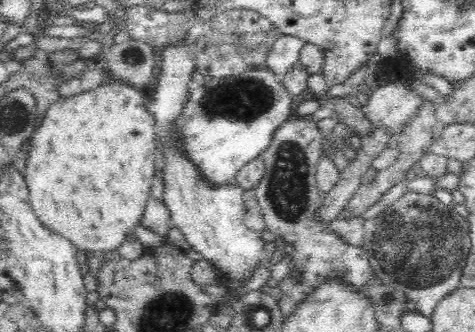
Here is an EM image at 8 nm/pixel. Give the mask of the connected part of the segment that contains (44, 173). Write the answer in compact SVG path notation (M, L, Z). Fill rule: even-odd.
M120 81L104 82L94 90L59 98L46 110L42 125L29 139L23 175L31 207L44 226L69 239L77 250L95 254L97 260L104 252L116 253L122 242L132 238L150 197L161 154L157 149L156 122L148 112L148 101L140 88Z

